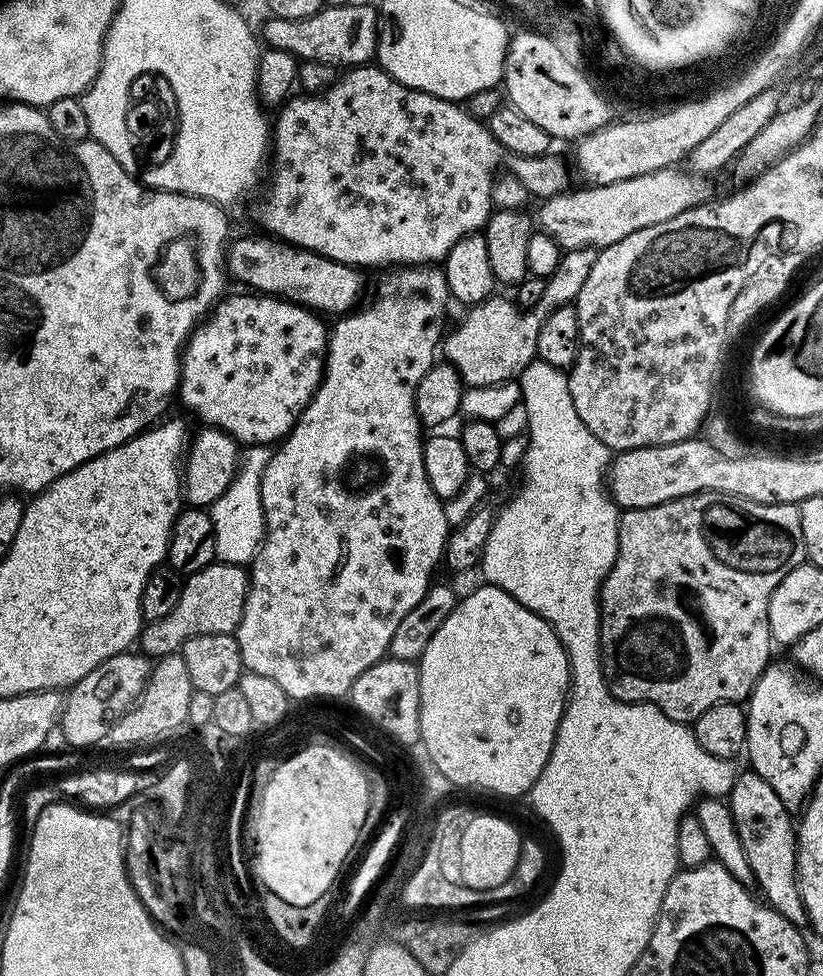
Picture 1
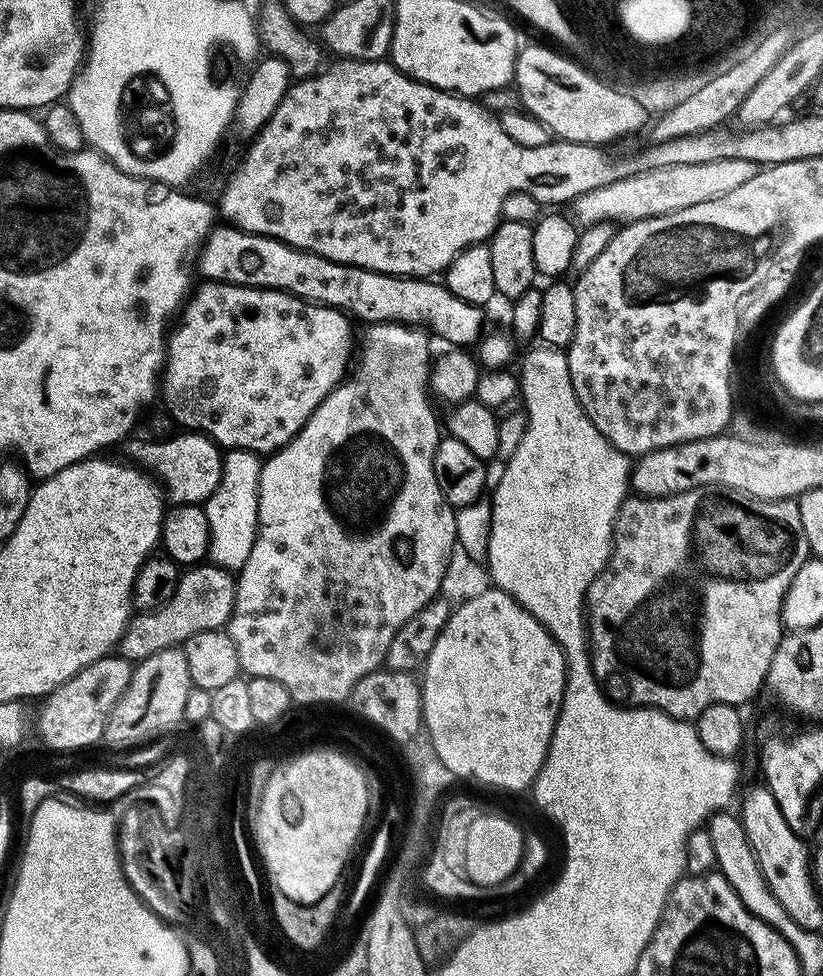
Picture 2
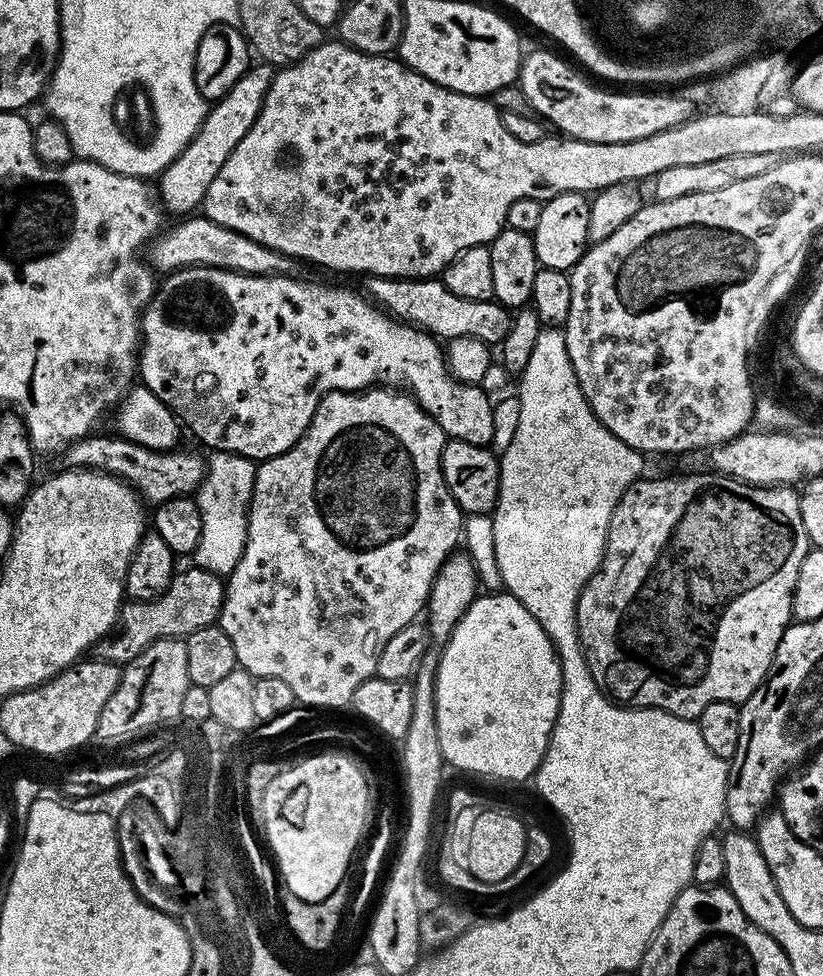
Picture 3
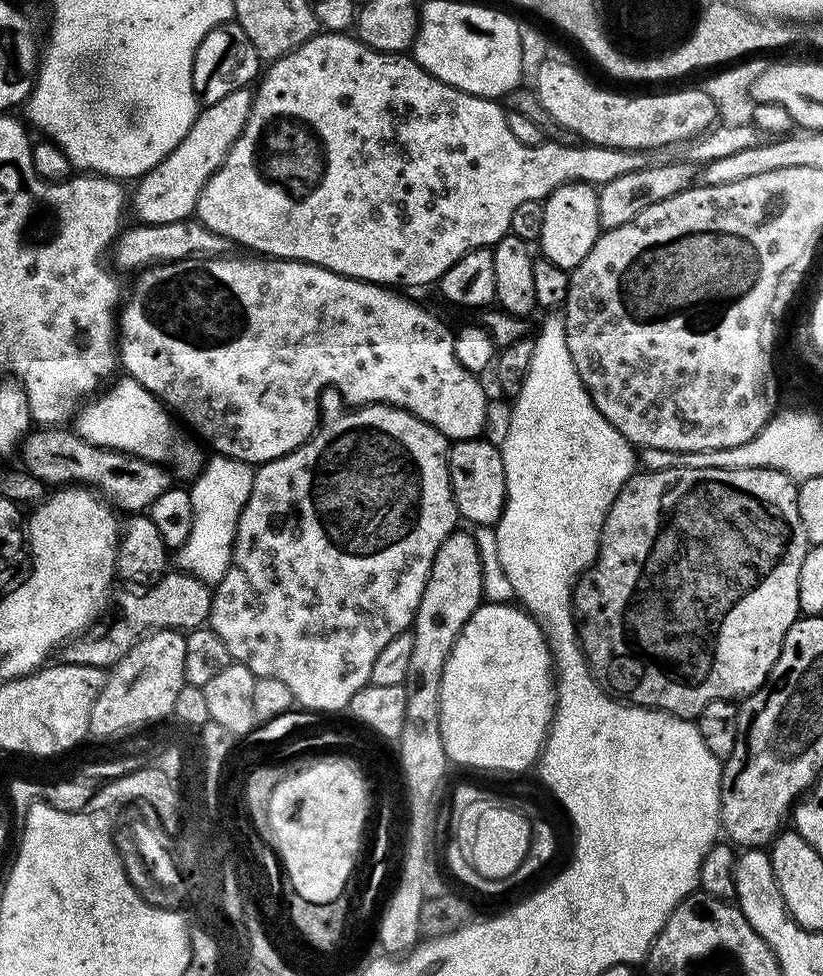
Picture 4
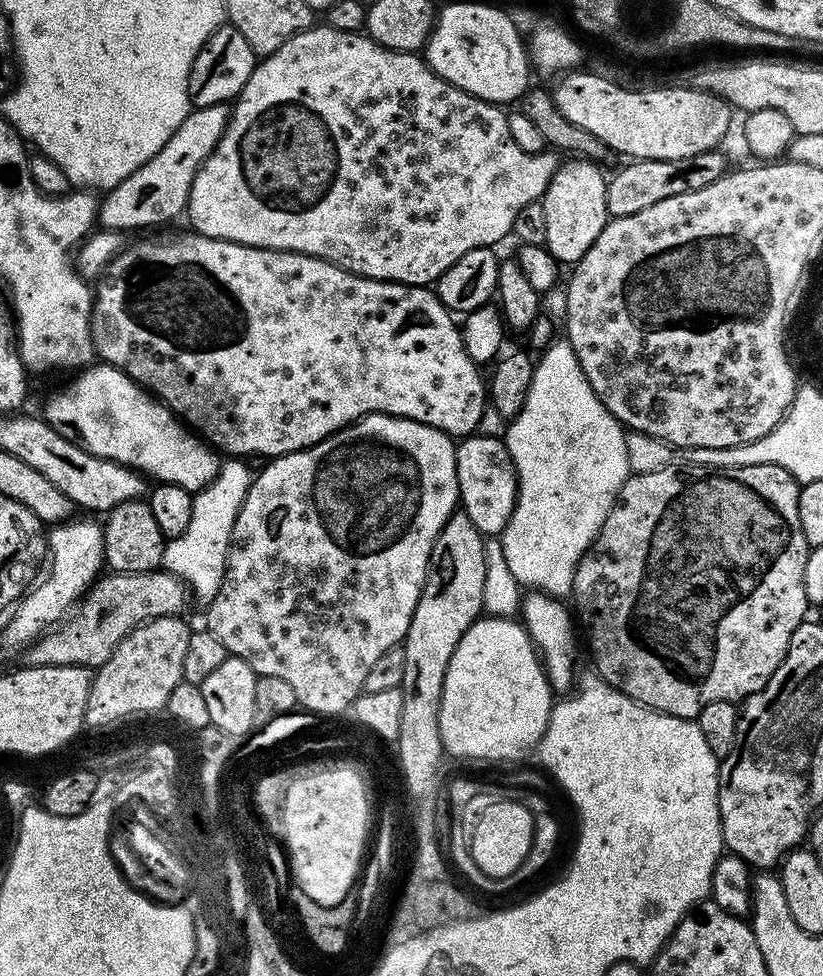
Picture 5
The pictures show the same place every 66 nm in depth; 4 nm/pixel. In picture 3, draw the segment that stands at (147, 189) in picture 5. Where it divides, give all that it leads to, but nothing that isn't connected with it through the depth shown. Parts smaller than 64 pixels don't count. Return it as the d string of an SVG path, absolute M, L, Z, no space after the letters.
M253 63L242 79L222 99L215 101L207 109L196 137L188 143L186 150L182 150L180 157L170 162L170 166L166 166L158 177L158 196L169 213L192 214L203 205L206 190L210 190L210 182L218 178L222 162L230 158L234 146L238 146L238 142L246 138L246 130L254 126L254 118L258 118L262 110L262 102L272 84L273 75L273 65Z

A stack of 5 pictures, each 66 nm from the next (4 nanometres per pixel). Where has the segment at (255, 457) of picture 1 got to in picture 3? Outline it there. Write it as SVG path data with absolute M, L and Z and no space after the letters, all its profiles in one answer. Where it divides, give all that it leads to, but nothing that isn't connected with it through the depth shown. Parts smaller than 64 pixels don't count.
M212 452L206 460L204 481L194 499L202 514L202 538L194 553L195 567L210 570L216 576L226 578L238 566L242 550L246 546L248 529L248 503L252 501L252 487L257 465L245 456L229 456L226 452Z

